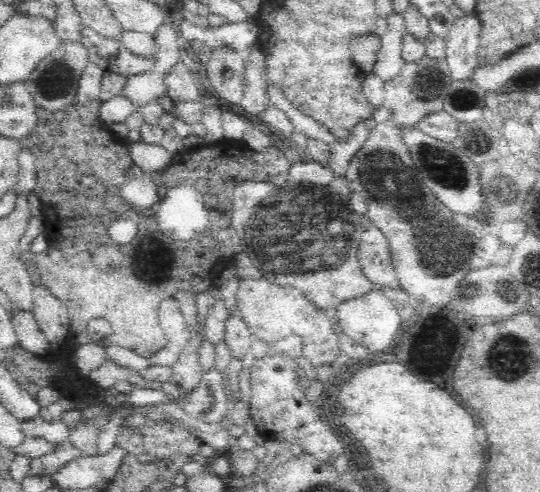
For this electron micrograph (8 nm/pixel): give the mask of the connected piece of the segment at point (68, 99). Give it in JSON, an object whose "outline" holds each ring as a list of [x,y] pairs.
{"outline":[[[80,40],[62,43],[46,55],[25,79],[33,101],[50,112],[64,110],[68,105],[76,103],[79,79],[89,62],[88,48]]]}

